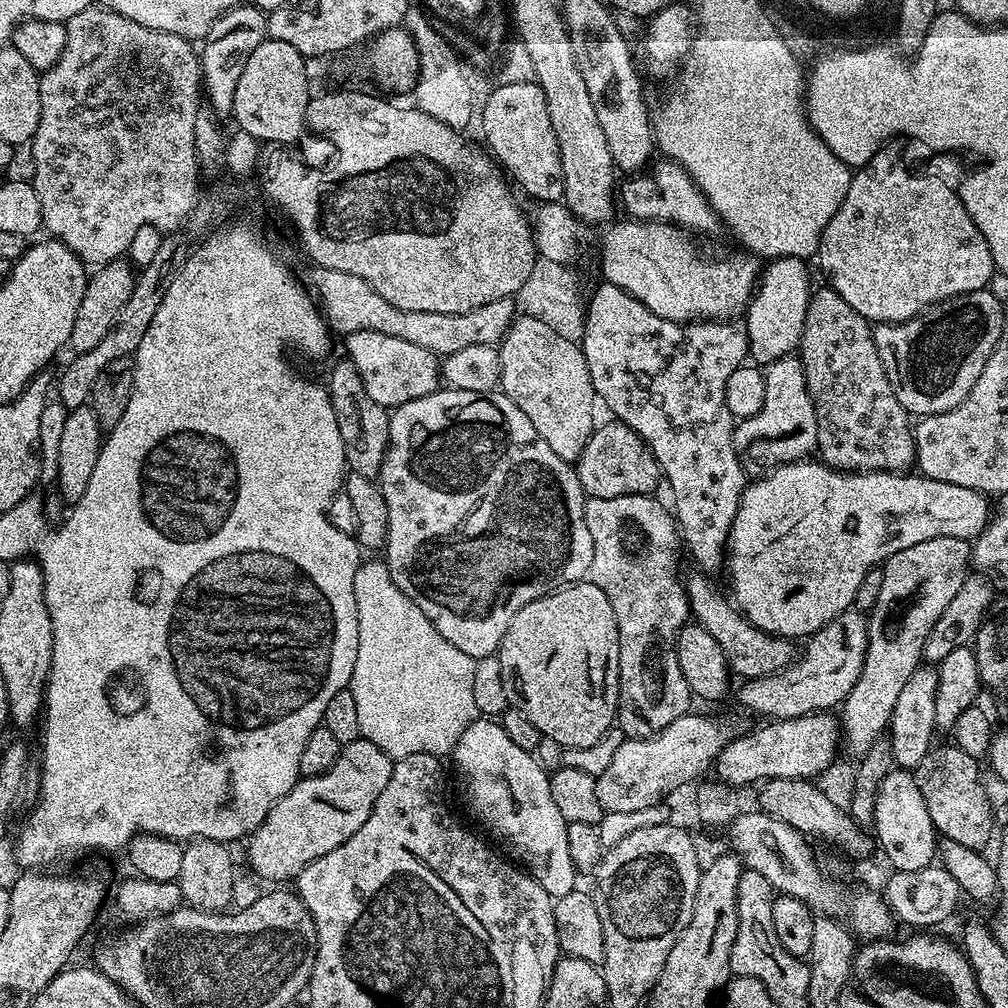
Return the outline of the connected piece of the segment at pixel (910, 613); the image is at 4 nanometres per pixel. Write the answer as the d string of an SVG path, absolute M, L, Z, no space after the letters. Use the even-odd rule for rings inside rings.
M930 538L930 542L918 542L910 550L898 550L898 554L884 561L882 567L882 590L878 590L878 602L870 609L868 621L868 645L862 662L862 674L854 682L854 690L844 699L842 705L842 744L849 748L856 758L870 750L875 740L885 735L890 718L894 714L894 705L898 702L900 691L906 686L910 674L921 667L924 655L924 643L934 630L942 610L950 606L954 594L962 590L962 582L970 575L972 544L962 538Z

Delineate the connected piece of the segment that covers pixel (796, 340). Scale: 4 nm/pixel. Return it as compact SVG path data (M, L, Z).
M780 256L761 271L758 287L748 301L742 320L748 335L748 355L757 365L773 364L778 358L791 356L799 349L802 330L806 326L806 310L814 291L808 266L798 258Z

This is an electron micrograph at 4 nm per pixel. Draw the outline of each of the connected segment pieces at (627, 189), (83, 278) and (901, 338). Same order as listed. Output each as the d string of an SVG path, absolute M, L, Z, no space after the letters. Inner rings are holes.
M660 158L655 161L647 169L646 174L632 174L627 177L628 180L619 185L618 188L618 200L625 208L629 217L638 220L659 220L666 224L675 224L677 228L683 228L685 230L693 230L697 228L700 232L712 232L717 227L721 227L722 221L717 216L716 211L708 205L708 200L702 194L702 190L697 184L690 178L690 174L686 174L686 170L680 164L675 164L672 160L667 158Z
M44 238L33 248L32 245L25 247L19 260L11 265L8 278L3 281L8 287L8 324L12 324L12 328L24 328L24 348L32 348L32 356L36 356L36 364L28 364L28 372L47 369L60 344L68 344L68 333L78 316L77 307L82 306L82 294L86 294L89 275L89 269L74 250L67 248L61 240L51 238Z
M987 288L963 292L931 304L925 312L897 324L876 324L872 330L878 358L886 370L894 398L916 418L942 414L958 407L974 390L990 354L1006 326L1005 305Z

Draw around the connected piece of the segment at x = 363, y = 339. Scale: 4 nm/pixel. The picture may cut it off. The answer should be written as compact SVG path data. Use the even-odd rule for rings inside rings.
M358 330L346 337L346 344L347 359L358 366L358 374L362 374L362 386L366 386L366 394L370 394L370 398L374 398L378 406L391 410L406 402L414 402L414 398L422 398L441 387L441 361L430 350L414 346L414 342L390 338L390 334L378 334L374 330Z

